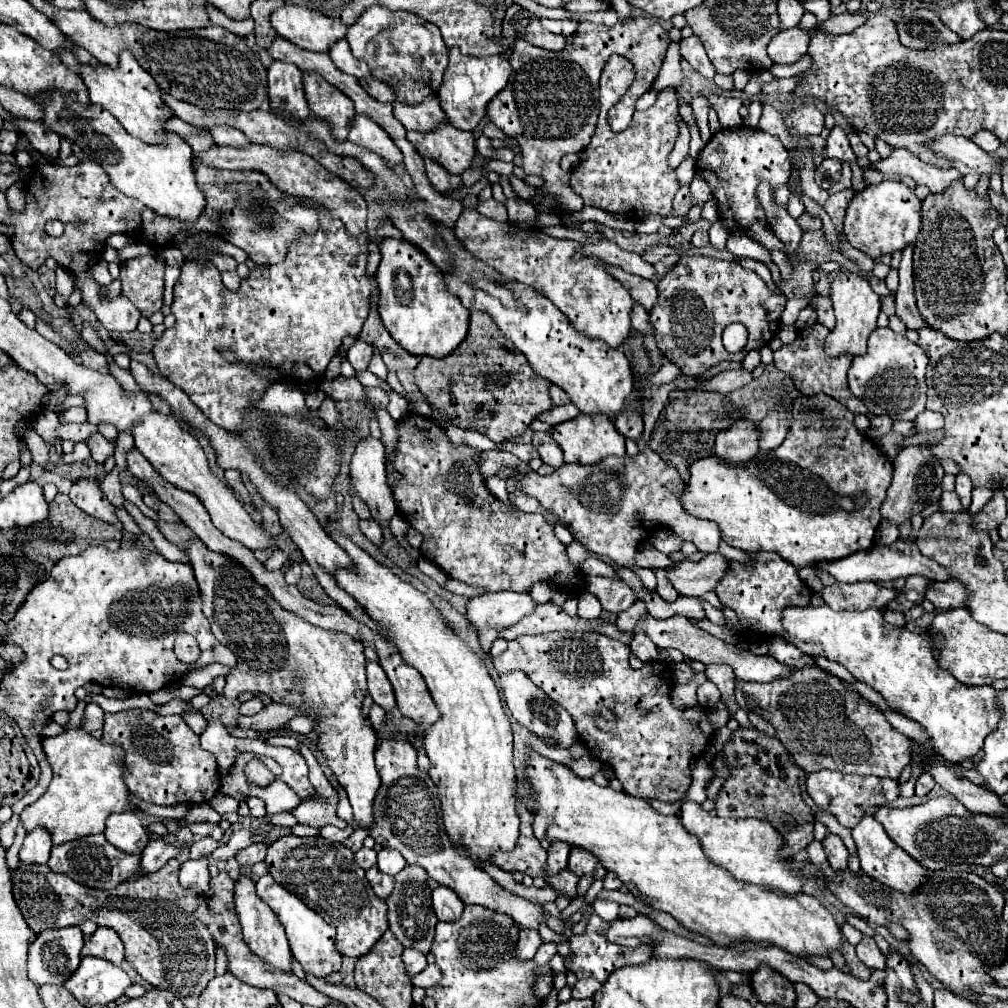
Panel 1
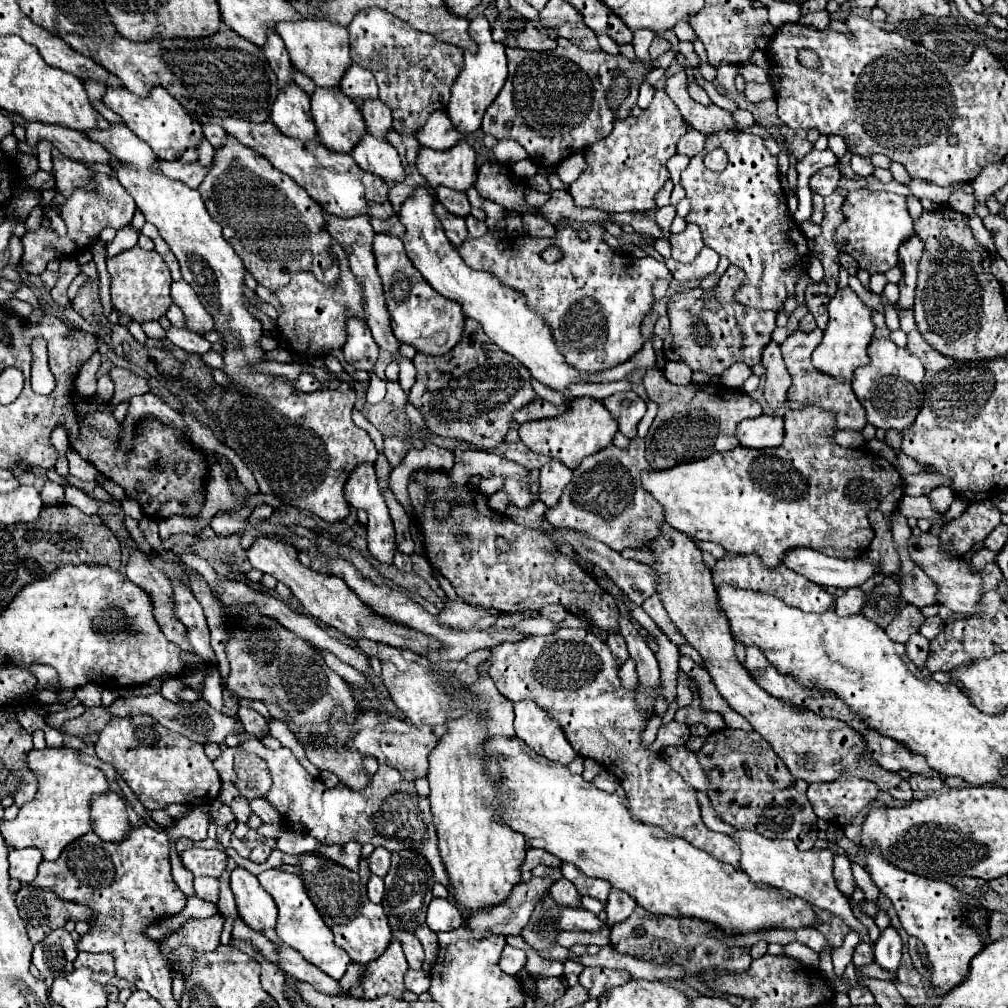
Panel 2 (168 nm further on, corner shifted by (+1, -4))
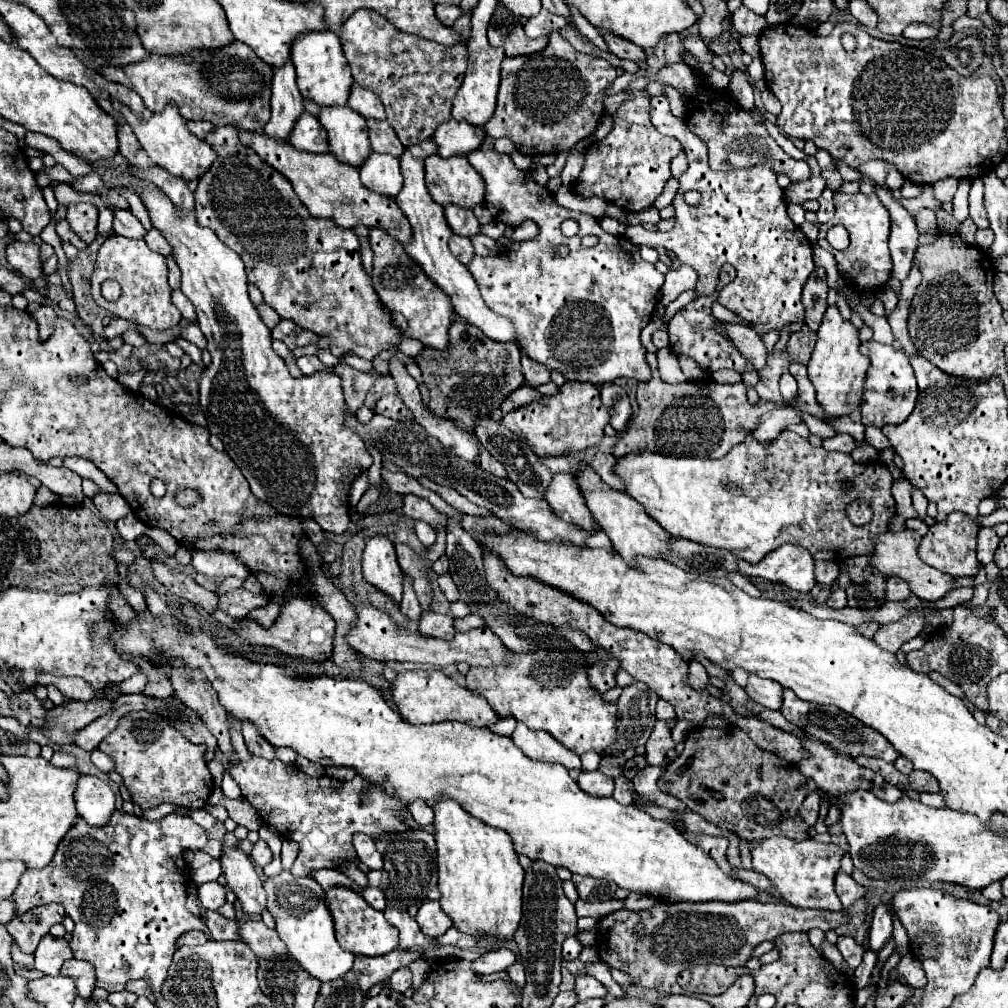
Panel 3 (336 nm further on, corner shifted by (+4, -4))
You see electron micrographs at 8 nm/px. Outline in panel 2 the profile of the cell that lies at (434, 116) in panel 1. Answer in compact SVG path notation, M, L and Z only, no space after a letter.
M445 110L433 112L421 132L417 132L419 144L433 150L449 150L453 144L461 142L461 138L465 136L453 128Z

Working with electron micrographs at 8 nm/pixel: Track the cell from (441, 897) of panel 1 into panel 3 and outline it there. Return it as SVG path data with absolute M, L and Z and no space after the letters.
M426 900L418 910L416 922L420 924L422 932L432 938L442 936L452 926L450 916L446 916L446 912L440 908L438 900Z

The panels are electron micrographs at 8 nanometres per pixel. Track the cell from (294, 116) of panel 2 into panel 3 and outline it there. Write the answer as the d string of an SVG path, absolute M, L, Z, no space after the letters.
M302 112L288 136L288 142L298 148L298 150L306 150L306 152L328 152L328 144L326 144L326 130L318 124L318 120L310 114L310 112Z

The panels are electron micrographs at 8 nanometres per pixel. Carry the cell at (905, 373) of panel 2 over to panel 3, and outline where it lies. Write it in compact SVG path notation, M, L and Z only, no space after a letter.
M868 340L862 342L860 352L870 358L870 368L866 374L864 382L864 392L862 392L862 424L864 426L876 426L882 428L886 424L902 424L914 410L918 388L916 388L916 376L914 370L910 368L908 356L902 350L894 350L892 346Z

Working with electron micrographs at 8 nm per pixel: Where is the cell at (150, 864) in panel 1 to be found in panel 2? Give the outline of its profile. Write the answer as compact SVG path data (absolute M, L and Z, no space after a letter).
M191 848L181 854L181 860L195 876L219 878L227 866L227 854L221 850Z

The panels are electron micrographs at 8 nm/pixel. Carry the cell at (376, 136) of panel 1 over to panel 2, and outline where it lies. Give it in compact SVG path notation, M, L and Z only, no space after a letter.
M365 134L361 138L361 142L351 152L351 156L361 170L375 174L389 184L397 184L405 176L397 150L389 142L379 140L371 134Z

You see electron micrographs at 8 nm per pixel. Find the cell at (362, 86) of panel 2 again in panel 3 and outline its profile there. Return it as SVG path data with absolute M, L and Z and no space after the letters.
M358 82L352 84L348 106L354 112L358 112L358 114L362 114L366 118L386 118L384 108L382 108L382 102L378 100L378 96L374 96L374 92L370 88L360 86Z

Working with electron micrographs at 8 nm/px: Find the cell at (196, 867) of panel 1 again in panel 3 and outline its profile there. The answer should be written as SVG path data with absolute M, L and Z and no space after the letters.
M206 882L198 886L198 900L206 910L218 910L226 902L226 890L218 882Z

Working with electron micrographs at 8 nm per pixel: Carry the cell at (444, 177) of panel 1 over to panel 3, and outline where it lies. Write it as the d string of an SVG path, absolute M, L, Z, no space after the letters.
M446 204L444 214L446 214L446 220L448 220L452 232L456 232L456 234L474 236L480 232L480 222L476 220L472 210L456 206L456 204Z

